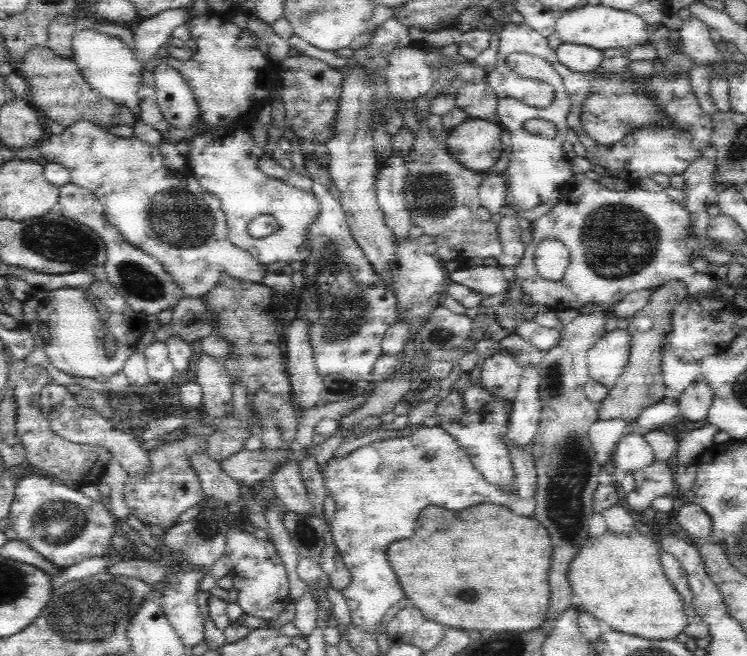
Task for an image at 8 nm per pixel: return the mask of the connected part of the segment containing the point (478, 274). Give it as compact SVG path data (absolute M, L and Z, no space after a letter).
M468 266L448 276L448 282L462 284L474 292L480 292L482 296L498 296L508 288L508 280L504 278L500 266Z

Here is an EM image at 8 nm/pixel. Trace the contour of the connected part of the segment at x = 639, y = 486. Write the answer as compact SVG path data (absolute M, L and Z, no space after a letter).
M654 462L652 466L634 472L636 490L626 496L626 504L630 510L644 514L648 508L652 508L652 502L660 496L674 496L674 476L672 470L666 464Z

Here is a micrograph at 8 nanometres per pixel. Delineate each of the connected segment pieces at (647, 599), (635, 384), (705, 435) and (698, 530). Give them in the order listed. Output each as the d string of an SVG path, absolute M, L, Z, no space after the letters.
M640 526L628 534L612 534L606 530L600 538L586 538L568 572L572 606L604 620L614 632L640 636L644 640L674 640L684 634L688 618L680 594L662 570L660 554L650 530Z
M670 280L668 284L656 288L656 292L650 294L650 302L636 312L628 322L628 332L632 336L630 340L630 360L620 376L620 380L612 386L608 392L608 398L604 398L602 406L598 408L598 420L616 420L622 418L628 426L636 424L642 412L654 404L660 404L664 400L666 384L664 384L664 372L662 372L662 352L664 346L668 346L668 334L672 330L672 312L676 304L684 302L688 296L686 282Z
M704 422L702 428L696 428L692 432L688 432L684 438L680 438L680 446L678 446L678 454L676 460L680 464L696 464L698 458L714 446L714 434L720 434L720 430L716 426L710 426Z
M678 504L678 510L674 514L678 518L678 526L680 526L682 534L686 534L690 538L690 542L710 538L712 520L700 508L700 504Z

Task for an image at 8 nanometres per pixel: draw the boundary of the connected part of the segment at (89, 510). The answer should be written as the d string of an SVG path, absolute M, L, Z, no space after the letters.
M30 472L16 484L16 498L12 502L8 520L12 522L20 542L36 550L44 560L66 570L80 562L104 556L108 552L110 536L118 526L106 504L86 498L80 490L72 490L50 476Z

